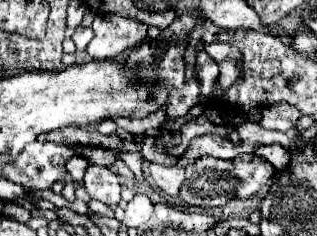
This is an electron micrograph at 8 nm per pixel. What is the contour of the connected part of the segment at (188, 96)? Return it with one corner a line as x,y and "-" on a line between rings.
189,80
183,88
173,88
167,98
167,116
179,118
185,116
199,102
199,80

